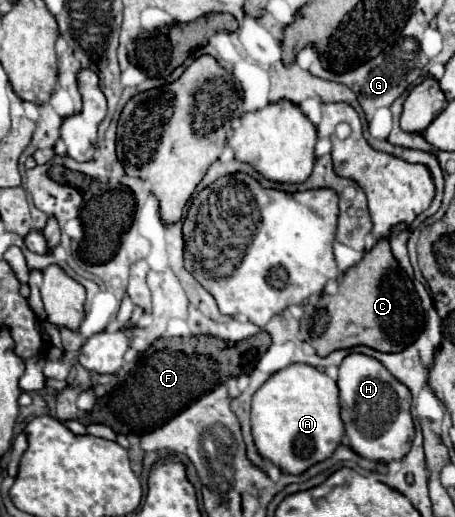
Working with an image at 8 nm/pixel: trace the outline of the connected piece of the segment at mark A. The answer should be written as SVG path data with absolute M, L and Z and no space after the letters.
M290 364L284 370L276 372L272 378L268 378L254 394L250 422L252 422L252 438L256 452L274 466L278 466L282 472L302 474L310 466L330 458L342 442L344 422L340 418L338 386L324 370L318 370L308 364Z

